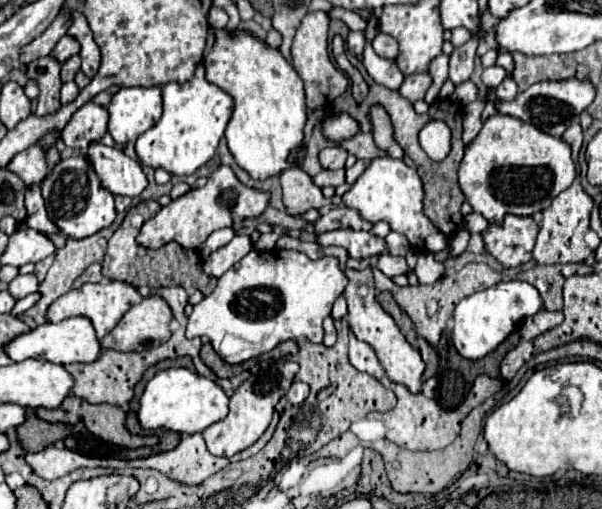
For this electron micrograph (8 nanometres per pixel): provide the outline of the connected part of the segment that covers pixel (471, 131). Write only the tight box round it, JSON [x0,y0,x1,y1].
[463,99,485,149]

